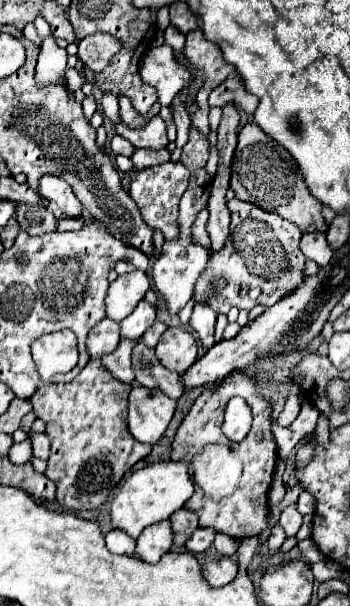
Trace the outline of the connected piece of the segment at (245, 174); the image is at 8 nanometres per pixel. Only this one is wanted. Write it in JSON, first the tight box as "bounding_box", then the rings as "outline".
{"bounding_box":[230,123,326,233],"outline":[[[248,123],[238,133],[238,145],[234,151],[232,161],[232,179],[230,187],[236,191],[238,199],[250,201],[264,211],[272,211],[288,221],[294,221],[302,233],[312,231],[326,231],[326,223],[322,217],[322,205],[310,195],[308,187],[304,185],[302,173],[288,155],[284,147],[272,141],[258,125]]]}

